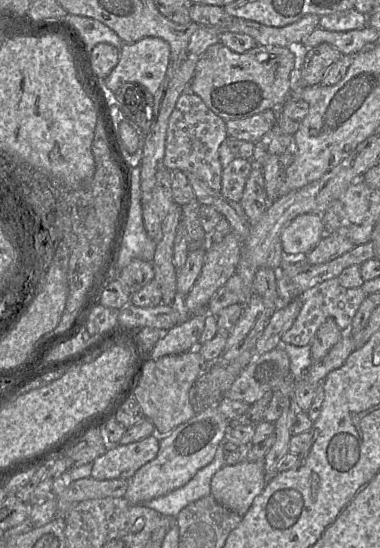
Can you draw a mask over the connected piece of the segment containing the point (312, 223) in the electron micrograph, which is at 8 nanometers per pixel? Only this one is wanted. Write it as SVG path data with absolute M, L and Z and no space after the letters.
M322 214L299 215L281 232L282 250L287 258L304 257L316 247L322 236Z

